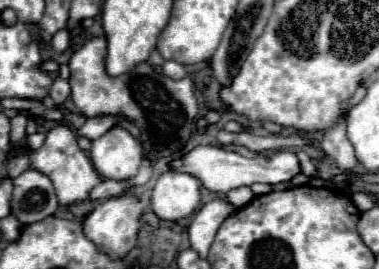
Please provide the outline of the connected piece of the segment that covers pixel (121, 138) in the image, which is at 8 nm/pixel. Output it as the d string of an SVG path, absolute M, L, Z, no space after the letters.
M113 126L101 138L93 140L91 146L93 166L105 178L129 180L137 176L141 158L143 158L141 144L121 126Z

